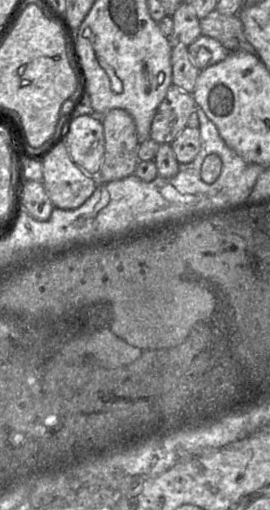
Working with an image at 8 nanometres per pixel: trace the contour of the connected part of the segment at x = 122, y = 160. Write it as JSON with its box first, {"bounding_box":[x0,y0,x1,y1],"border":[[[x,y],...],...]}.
{"bounding_box":[100,109,139,182],"border":[[[112,109],[101,116],[105,151],[100,168],[102,182],[127,178],[139,163],[139,141],[132,116],[124,109]]]}

